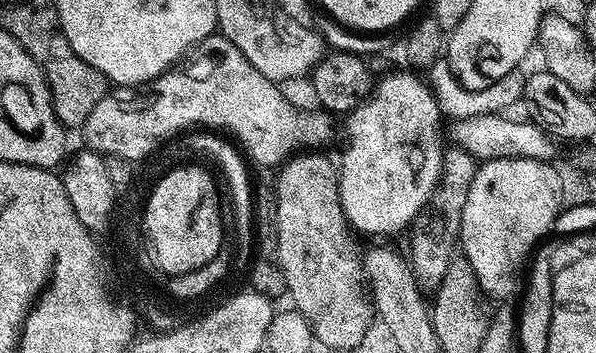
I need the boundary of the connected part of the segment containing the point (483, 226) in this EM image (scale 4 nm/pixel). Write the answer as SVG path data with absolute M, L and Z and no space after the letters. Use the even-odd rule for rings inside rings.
M524 157L488 160L477 165L459 226L460 252L472 266L472 274L476 274L476 282L482 287L483 293L487 297L495 296L498 302L509 301L506 299L523 287L524 273L532 253L539 247L537 244L549 234L558 211L563 211L562 172L553 166L553 163L544 160Z

